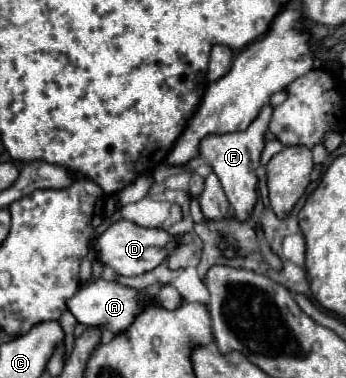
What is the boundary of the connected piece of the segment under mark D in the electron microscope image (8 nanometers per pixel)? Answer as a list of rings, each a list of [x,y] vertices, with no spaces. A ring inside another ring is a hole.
[[[121,219],[121,221],[113,223],[93,245],[97,247],[99,259],[103,261],[105,267],[111,267],[117,275],[131,277],[131,275],[149,273],[151,269],[155,269],[157,265],[161,265],[167,259],[169,251],[177,245],[177,241],[165,229],[139,227],[139,225],[131,223],[131,221]]]

